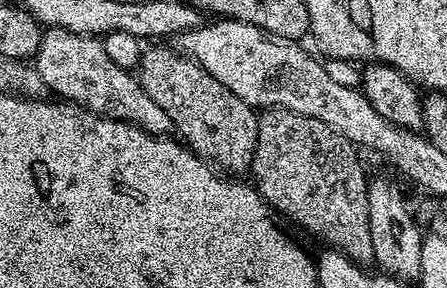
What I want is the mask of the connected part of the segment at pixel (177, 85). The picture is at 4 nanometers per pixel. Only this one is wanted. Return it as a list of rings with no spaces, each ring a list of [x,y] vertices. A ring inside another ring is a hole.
[[[147,44],[137,63],[136,76],[148,99],[153,99],[167,112],[175,132],[180,133],[181,140],[199,157],[213,161],[230,173],[247,172],[258,130],[255,108],[244,103],[219,79],[213,78],[193,56],[185,57],[166,45],[169,44]]]

